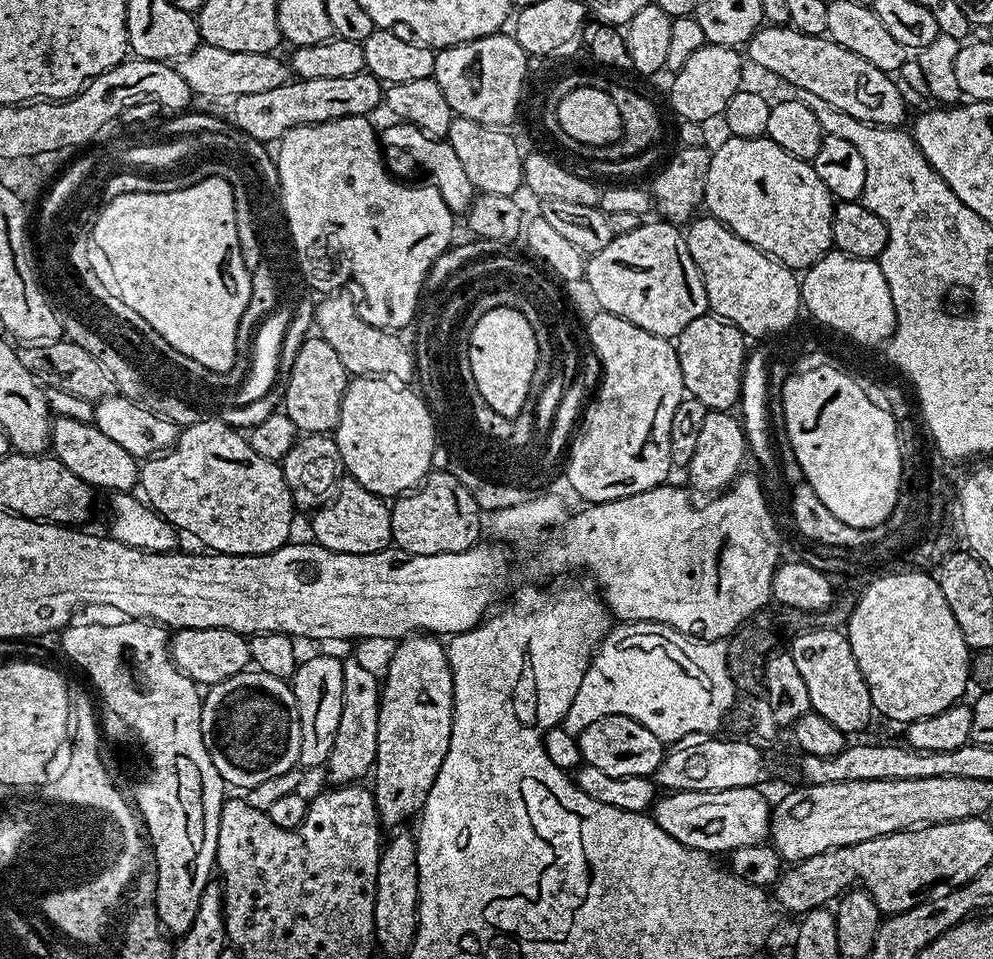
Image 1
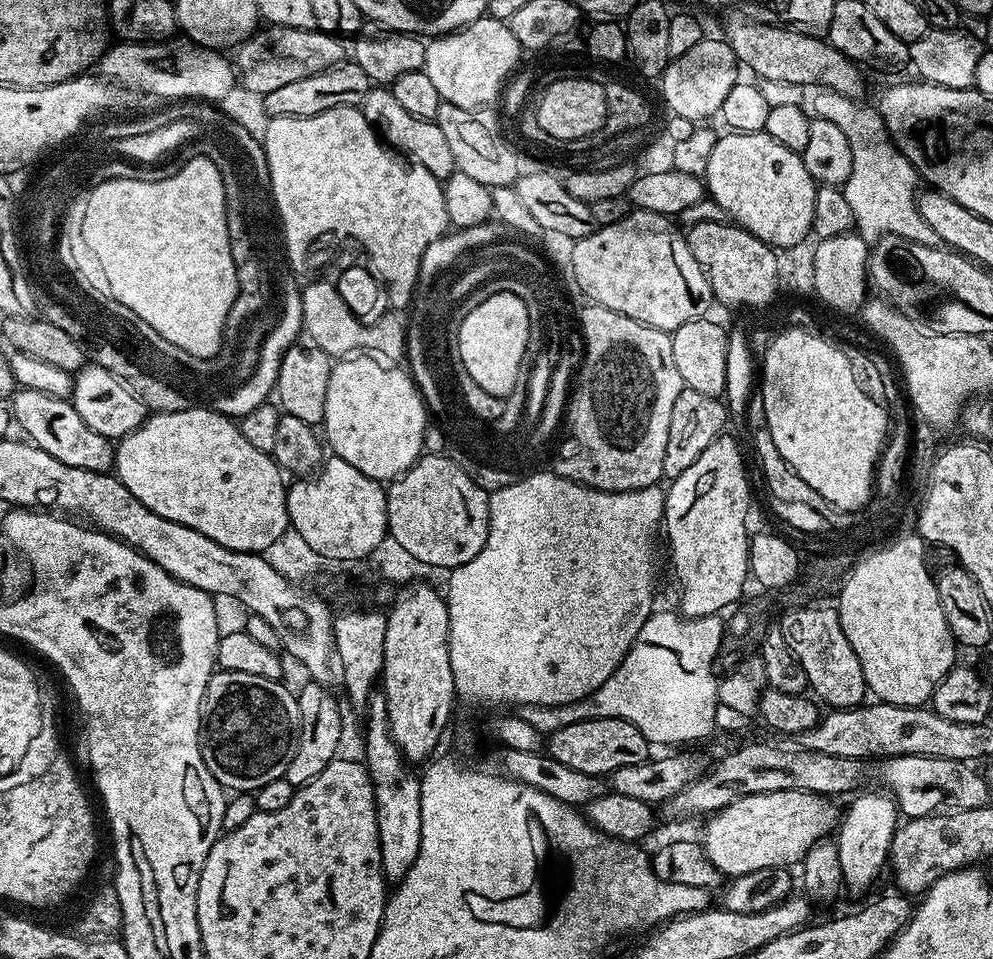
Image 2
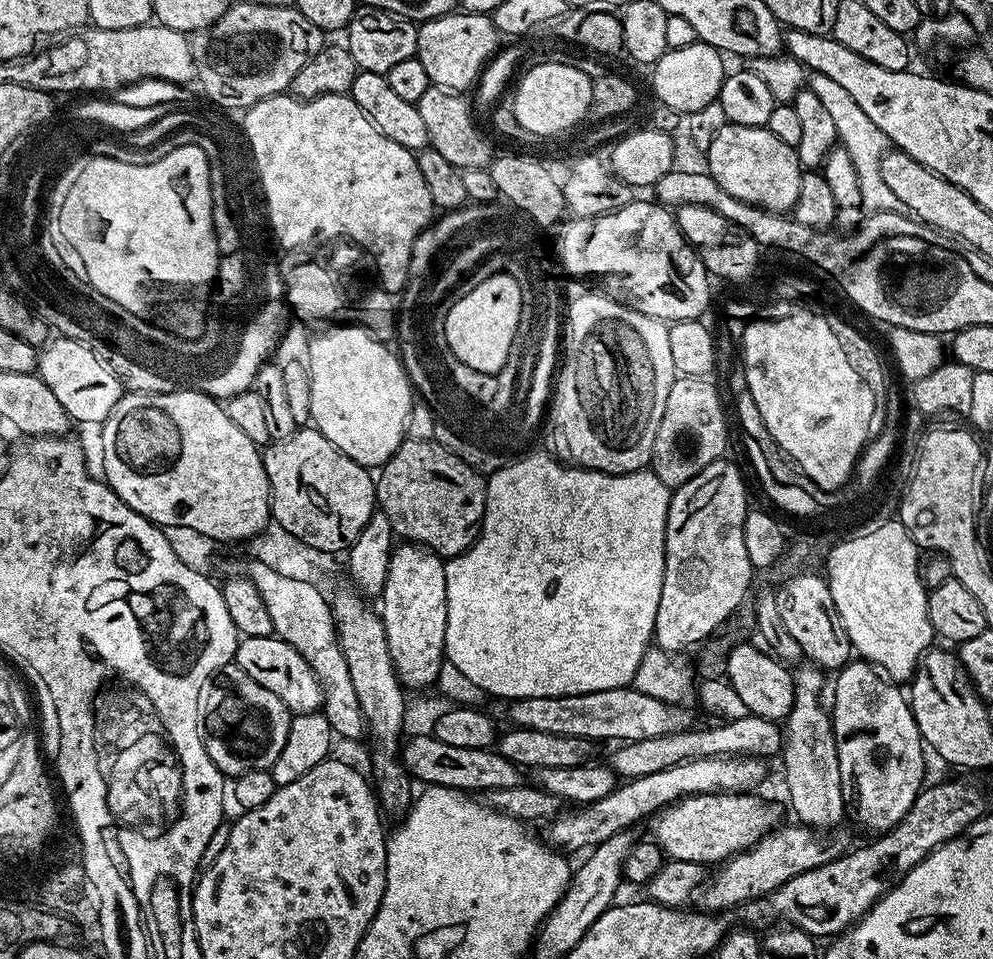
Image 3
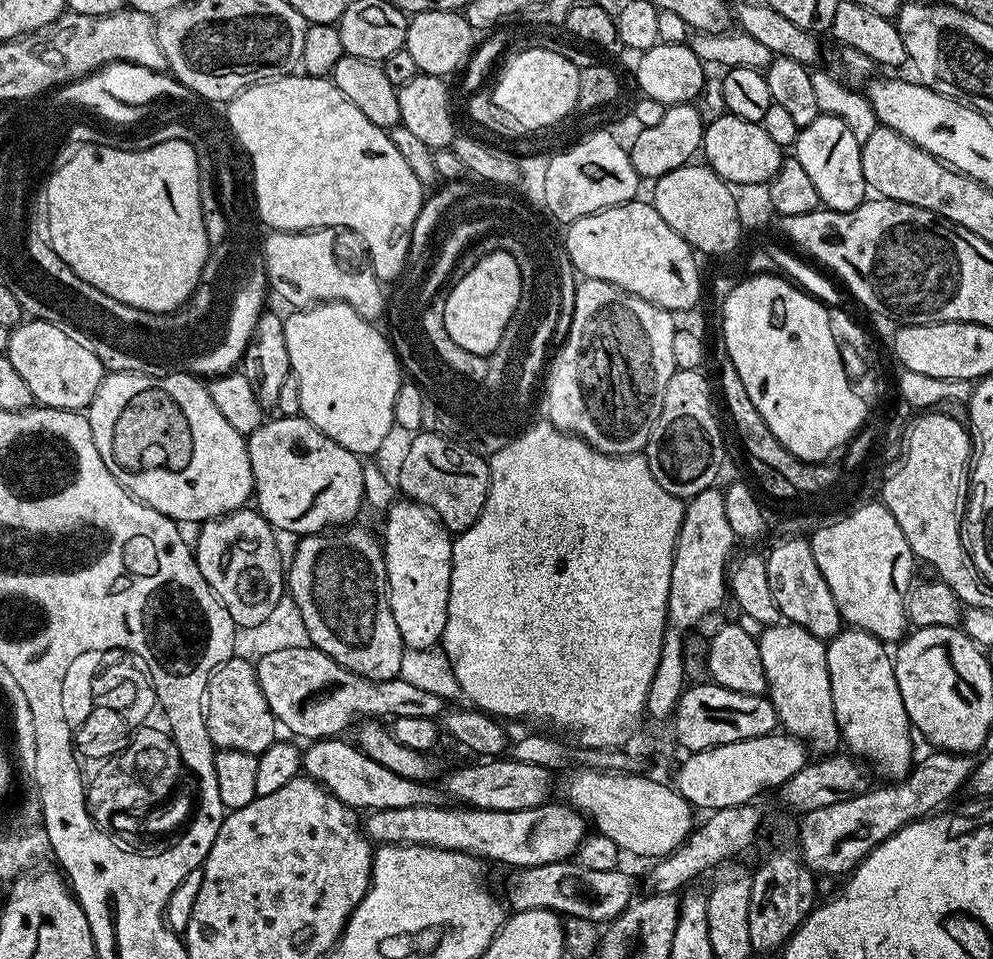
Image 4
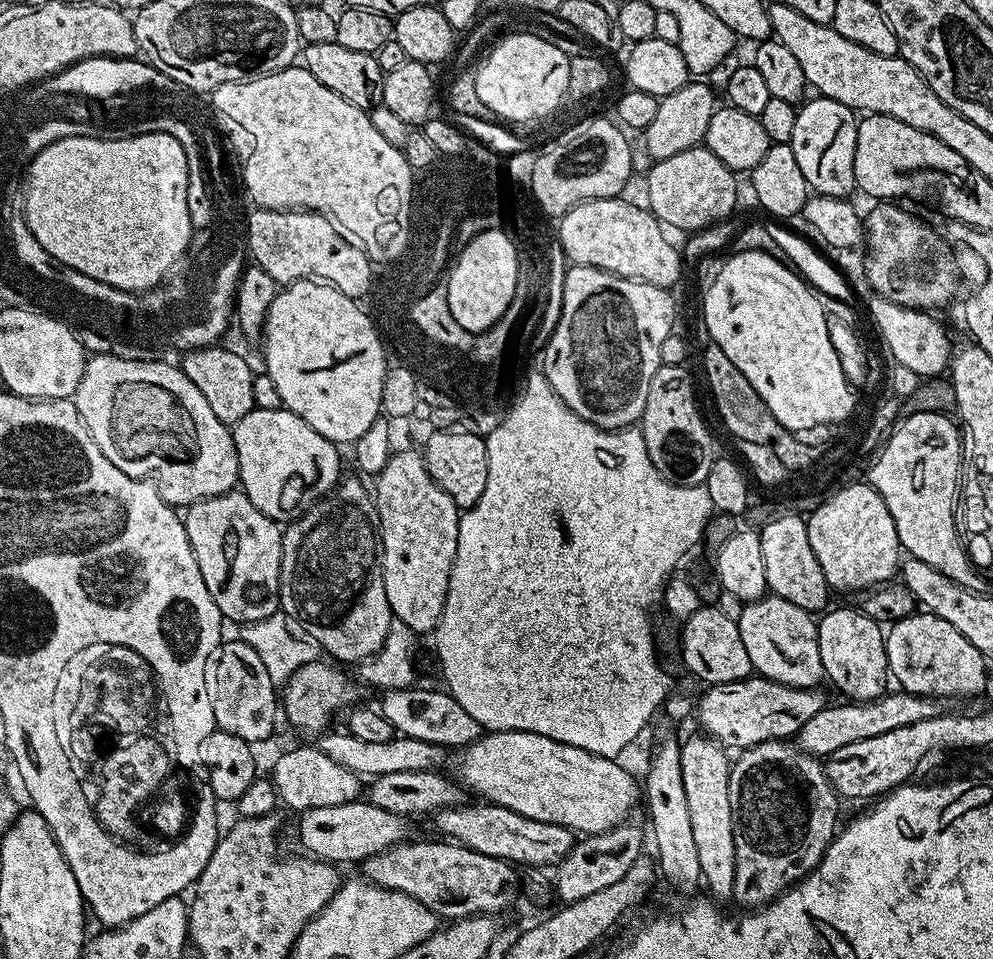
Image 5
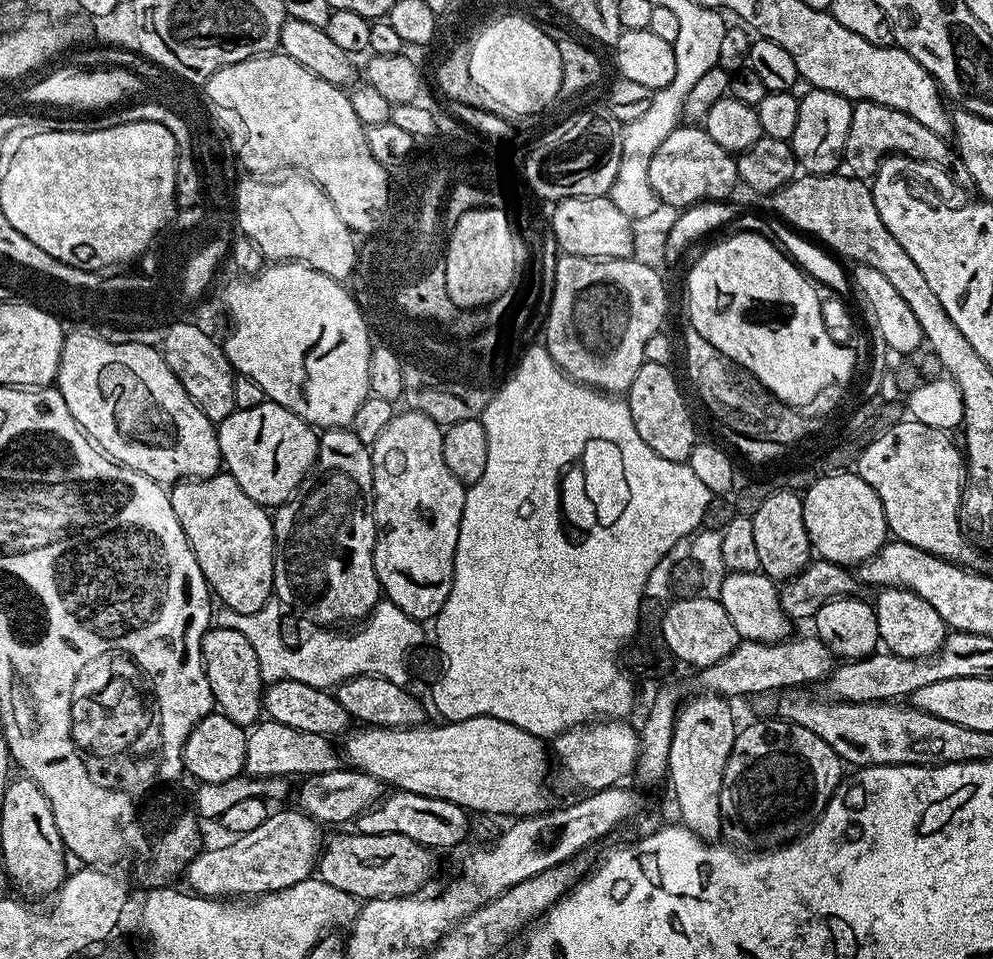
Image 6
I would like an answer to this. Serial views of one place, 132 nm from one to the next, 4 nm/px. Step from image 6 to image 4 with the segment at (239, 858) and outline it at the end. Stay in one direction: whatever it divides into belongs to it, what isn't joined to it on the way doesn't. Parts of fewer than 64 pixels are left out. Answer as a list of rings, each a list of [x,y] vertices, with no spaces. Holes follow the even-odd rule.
[[[549,802],[542,806],[534,806],[530,810],[482,810],[481,808],[469,808],[467,806],[441,806],[435,808],[429,804],[422,806],[406,806],[402,810],[378,810],[368,812],[363,817],[362,827],[365,836],[373,845],[382,844],[421,844],[431,848],[442,850],[454,850],[455,852],[467,852],[468,855],[479,858],[481,861],[497,860],[500,864],[509,864],[509,869],[533,868],[550,862],[568,860],[589,835],[590,824],[585,816],[576,811],[567,802]]]

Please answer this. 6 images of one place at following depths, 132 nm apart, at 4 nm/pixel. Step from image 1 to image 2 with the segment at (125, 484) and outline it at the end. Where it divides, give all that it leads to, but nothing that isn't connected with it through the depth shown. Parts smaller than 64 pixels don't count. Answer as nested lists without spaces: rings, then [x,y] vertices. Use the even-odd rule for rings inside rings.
[[[21,387],[13,391],[10,397],[13,421],[21,428],[23,435],[31,443],[37,444],[46,454],[54,454],[58,462],[66,462],[66,466],[78,466],[82,470],[108,472],[114,464],[114,448],[108,437],[90,430],[86,422],[72,405],[71,399],[52,397],[42,390]]]

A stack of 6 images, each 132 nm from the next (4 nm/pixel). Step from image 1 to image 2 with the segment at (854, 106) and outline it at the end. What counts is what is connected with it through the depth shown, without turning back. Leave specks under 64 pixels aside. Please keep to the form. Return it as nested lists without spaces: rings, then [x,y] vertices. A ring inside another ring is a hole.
[[[740,4],[727,9],[724,20],[723,39],[734,50],[737,61],[744,64],[760,80],[774,82],[798,82],[805,86],[817,84],[820,90],[837,92],[851,100],[860,100],[864,92],[864,76],[861,65],[842,54],[818,36],[807,36],[795,28],[778,22],[771,7],[760,4]]]

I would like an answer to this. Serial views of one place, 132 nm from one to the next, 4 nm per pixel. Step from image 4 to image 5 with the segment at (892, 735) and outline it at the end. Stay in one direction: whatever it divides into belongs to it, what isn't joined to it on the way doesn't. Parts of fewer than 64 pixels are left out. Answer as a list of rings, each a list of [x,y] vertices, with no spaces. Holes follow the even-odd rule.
[[[855,607],[834,608],[825,611],[816,625],[818,654],[822,654],[827,683],[832,683],[844,695],[841,697],[849,701],[877,700],[879,696],[885,695],[884,683],[890,680],[884,645],[885,629]]]

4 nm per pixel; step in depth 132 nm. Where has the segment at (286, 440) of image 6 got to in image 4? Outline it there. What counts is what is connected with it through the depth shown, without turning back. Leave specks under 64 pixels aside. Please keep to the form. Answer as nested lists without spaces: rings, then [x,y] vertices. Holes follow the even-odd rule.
[[[277,415],[275,419],[265,419],[254,434],[246,437],[256,483],[254,504],[260,515],[267,518],[273,529],[293,532],[296,538],[353,523],[359,517],[356,515],[360,507],[363,509],[366,504],[361,457],[338,446],[303,415]]]

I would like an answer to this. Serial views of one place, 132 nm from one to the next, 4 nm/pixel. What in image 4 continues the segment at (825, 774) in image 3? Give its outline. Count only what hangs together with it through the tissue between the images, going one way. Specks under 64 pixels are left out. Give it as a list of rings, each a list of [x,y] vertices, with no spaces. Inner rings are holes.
[[[787,622],[765,627],[761,632],[764,633],[759,633],[758,643],[762,670],[766,670],[766,695],[776,707],[779,727],[787,735],[807,742],[813,753],[835,753],[842,741],[834,718],[834,698],[830,694],[827,643],[814,638],[802,626]]]

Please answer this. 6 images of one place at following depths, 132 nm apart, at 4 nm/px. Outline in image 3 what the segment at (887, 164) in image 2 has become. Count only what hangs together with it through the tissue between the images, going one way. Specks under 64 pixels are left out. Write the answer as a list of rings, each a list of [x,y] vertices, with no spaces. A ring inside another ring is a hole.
[[[811,73],[806,85],[807,91],[812,92],[822,102],[822,106],[830,114],[834,121],[836,139],[850,154],[850,162],[854,162],[854,174],[858,174],[858,190],[862,190],[862,202],[869,213],[873,212],[904,212],[902,202],[898,202],[896,195],[886,186],[882,178],[880,167],[882,158],[890,151],[890,141],[878,126],[874,126],[873,120],[850,98],[850,93],[838,82],[833,82],[826,74]]]

